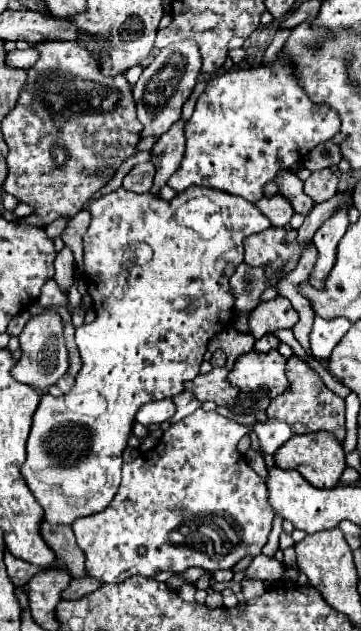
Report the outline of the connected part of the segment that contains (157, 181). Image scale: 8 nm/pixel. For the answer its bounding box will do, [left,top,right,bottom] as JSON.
[150,119,186,195]

